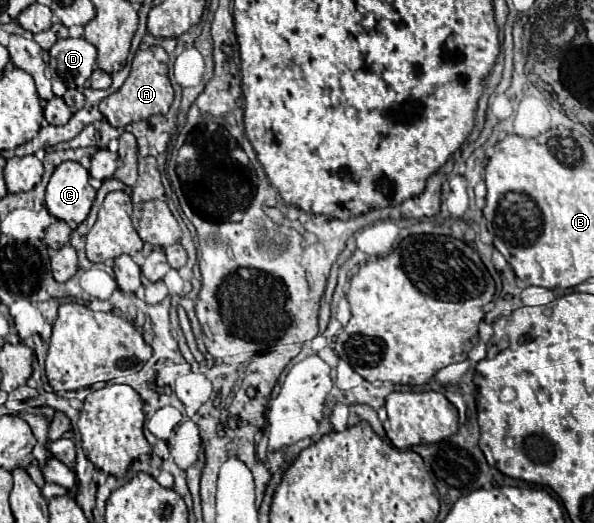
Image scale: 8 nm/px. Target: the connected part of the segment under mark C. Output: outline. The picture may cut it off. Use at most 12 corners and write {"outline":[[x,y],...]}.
{"outline":[[62,161],[46,187],[48,211],[82,223],[96,191],[88,171]]}

